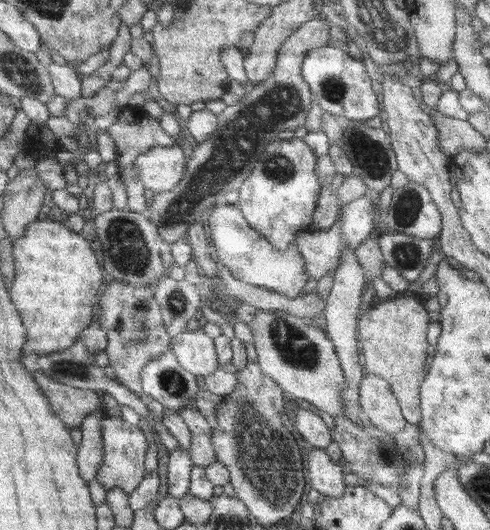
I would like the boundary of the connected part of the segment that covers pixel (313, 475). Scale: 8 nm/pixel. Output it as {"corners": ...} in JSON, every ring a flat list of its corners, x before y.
{"corners":[[313,447,308,453,310,485,324,496,341,497,345,487,341,475,345,471,325,454,324,449]]}

